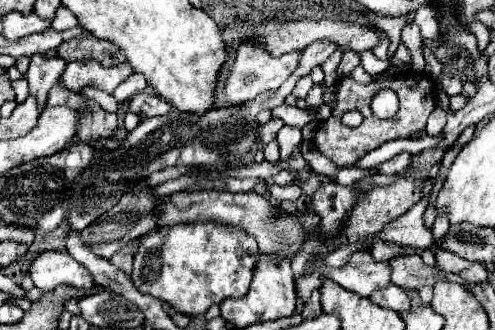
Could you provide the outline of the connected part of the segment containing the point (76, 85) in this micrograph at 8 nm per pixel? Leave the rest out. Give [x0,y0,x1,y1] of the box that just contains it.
[60,62,132,94]

